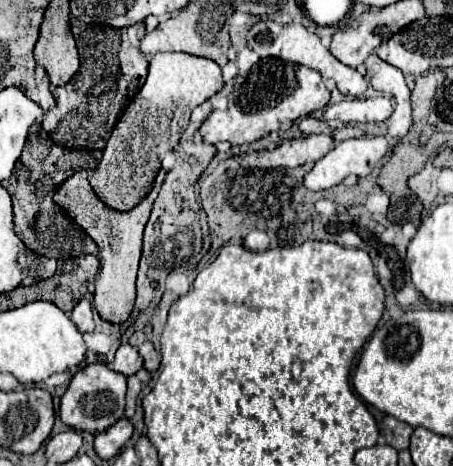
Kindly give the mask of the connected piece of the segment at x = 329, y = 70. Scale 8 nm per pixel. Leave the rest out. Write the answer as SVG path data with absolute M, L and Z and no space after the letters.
M258 21L246 35L246 41L248 41L248 47L258 53L260 57L278 57L278 59L284 59L284 61L292 61L292 63L298 63L298 65L306 65L310 69L316 69L320 71L322 77L330 77L336 81L340 93L348 95L348 97L360 97L368 83L366 79L352 67L340 63L332 53L329 51L330 45L322 45L320 37L314 35L312 31L308 31L304 25L300 23L290 23L290 25L280 25L276 21Z

